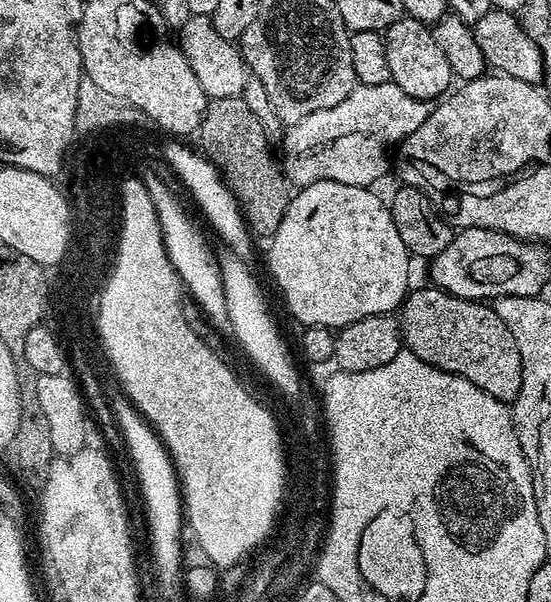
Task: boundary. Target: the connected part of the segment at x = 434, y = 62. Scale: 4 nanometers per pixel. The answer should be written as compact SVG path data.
M405 16L390 24L390 28L383 31L383 35L386 44L386 64L390 64L392 83L402 88L406 96L432 102L449 93L454 82L450 64L446 55L438 49L438 40L434 40L429 23Z

